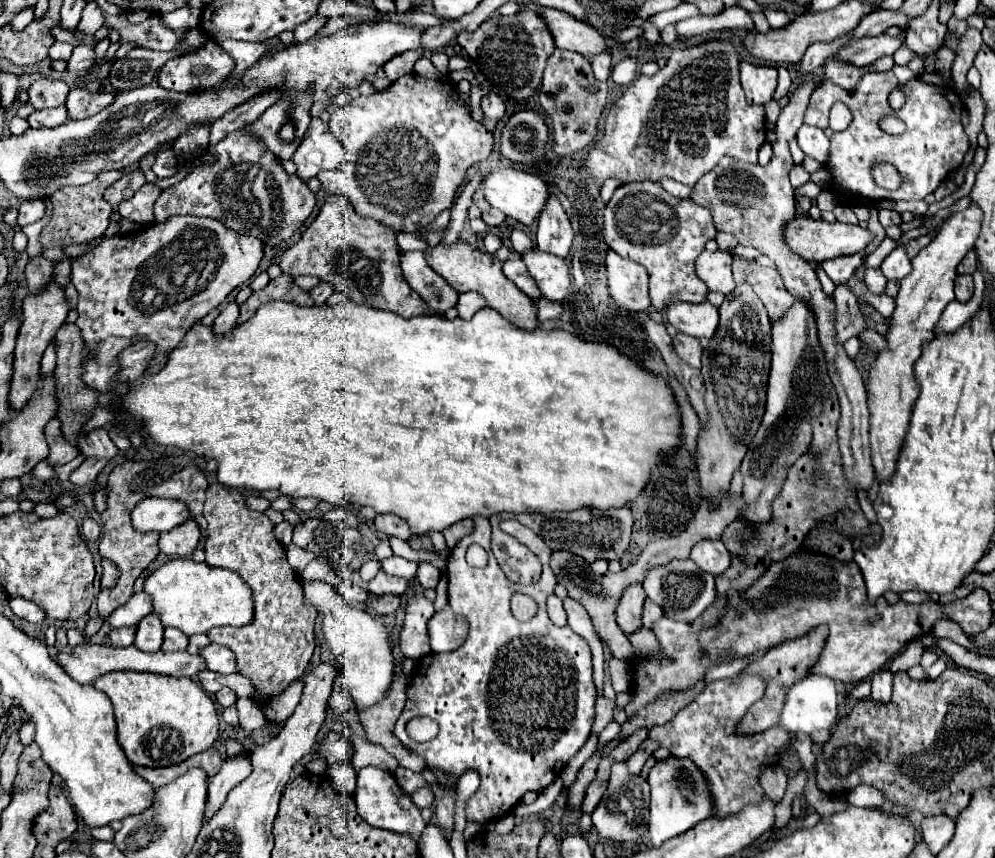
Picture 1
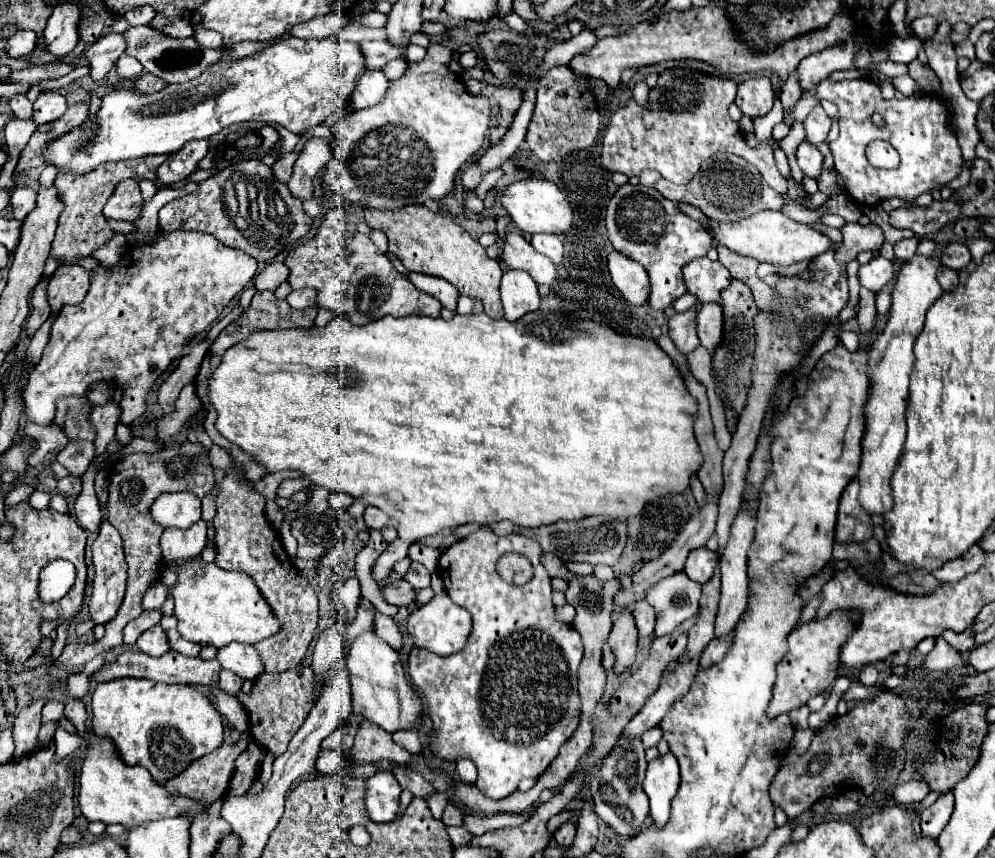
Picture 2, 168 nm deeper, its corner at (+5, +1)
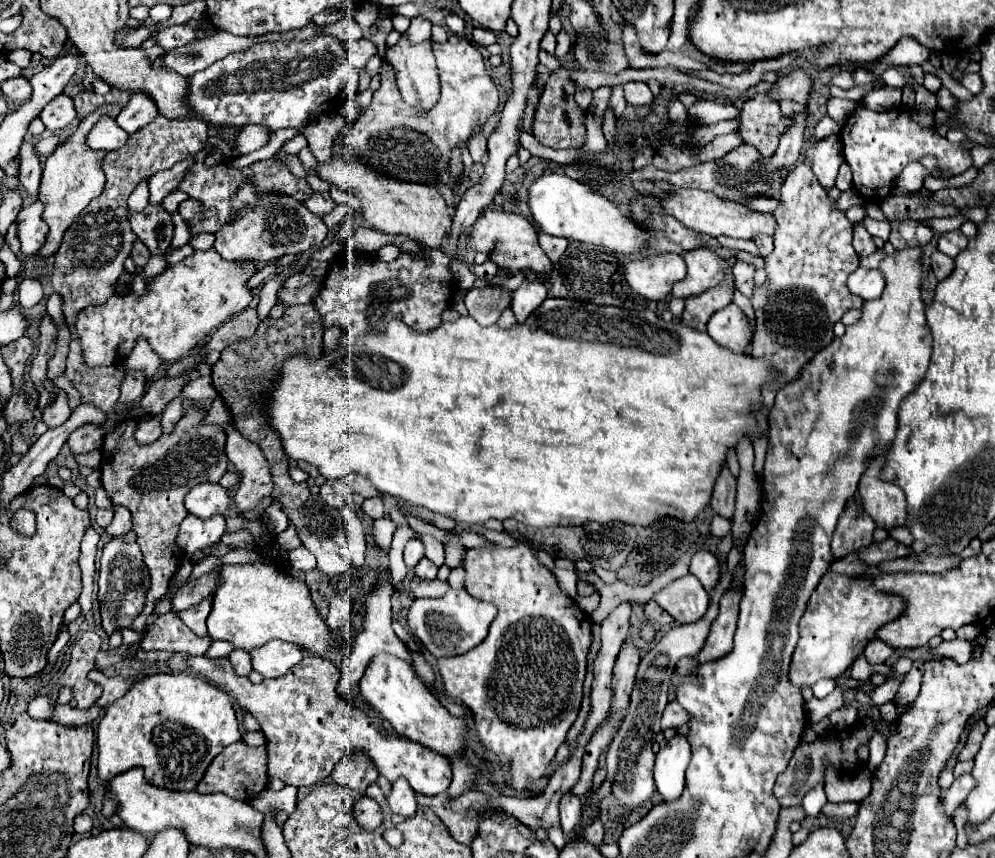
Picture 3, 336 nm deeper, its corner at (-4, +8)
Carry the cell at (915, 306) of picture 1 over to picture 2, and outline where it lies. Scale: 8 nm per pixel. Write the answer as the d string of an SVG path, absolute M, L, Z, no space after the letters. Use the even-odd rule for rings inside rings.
M912 257L900 271L898 283L892 295L890 319L884 331L874 341L870 349L870 397L864 407L866 415L866 435L864 435L864 453L858 471L860 495L858 501L866 509L868 515L884 515L894 505L890 477L902 455L902 447L906 441L906 405L908 405L908 385L910 373L914 369L914 353L912 345L924 327L924 315L932 307L932 303L944 293L936 281L936 269L940 265L940 257Z

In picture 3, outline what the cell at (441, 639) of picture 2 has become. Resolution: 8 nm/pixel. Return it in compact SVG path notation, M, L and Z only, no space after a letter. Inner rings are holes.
M449 588L441 598L421 598L415 600L407 614L409 630L433 656L457 656L475 648L489 630L489 622L495 618L497 608L489 602L479 602L467 594L465 588Z

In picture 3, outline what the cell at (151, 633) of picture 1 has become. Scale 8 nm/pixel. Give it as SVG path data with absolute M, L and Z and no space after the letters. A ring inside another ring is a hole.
M175 612L161 614L155 624L149 628L145 640L141 642L143 650L167 650L183 652L189 656L201 656L207 652L211 638L197 638Z

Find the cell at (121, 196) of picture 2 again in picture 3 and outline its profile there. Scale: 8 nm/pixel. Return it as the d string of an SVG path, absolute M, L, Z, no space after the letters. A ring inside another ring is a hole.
M149 204L141 212L127 210L127 220L139 240L149 248L151 254L165 254L173 238L173 222L163 206Z

